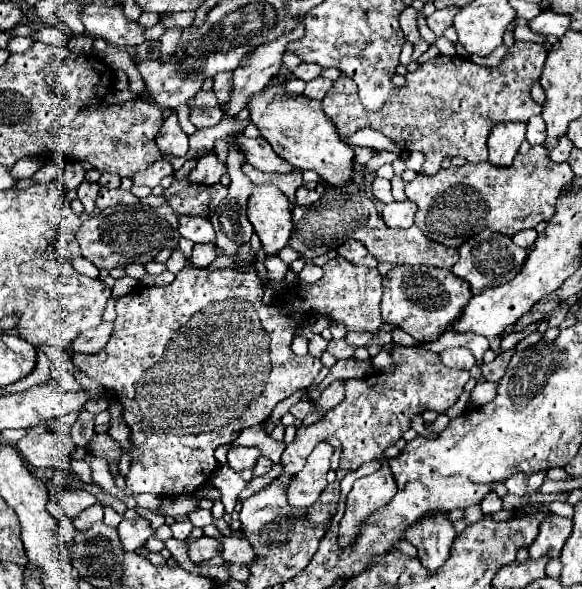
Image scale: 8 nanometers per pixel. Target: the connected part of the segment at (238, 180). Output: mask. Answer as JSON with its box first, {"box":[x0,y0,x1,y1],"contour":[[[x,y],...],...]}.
{"box":[212,146,252,256],"contour":[[[230,146],[230,154],[226,160],[230,174],[228,196],[220,202],[218,210],[212,214],[212,226],[216,232],[216,246],[220,246],[228,256],[236,254],[236,248],[250,240],[252,224],[246,218],[248,194],[252,192],[252,182],[244,176],[242,166],[244,160],[236,154],[236,146]]]}

